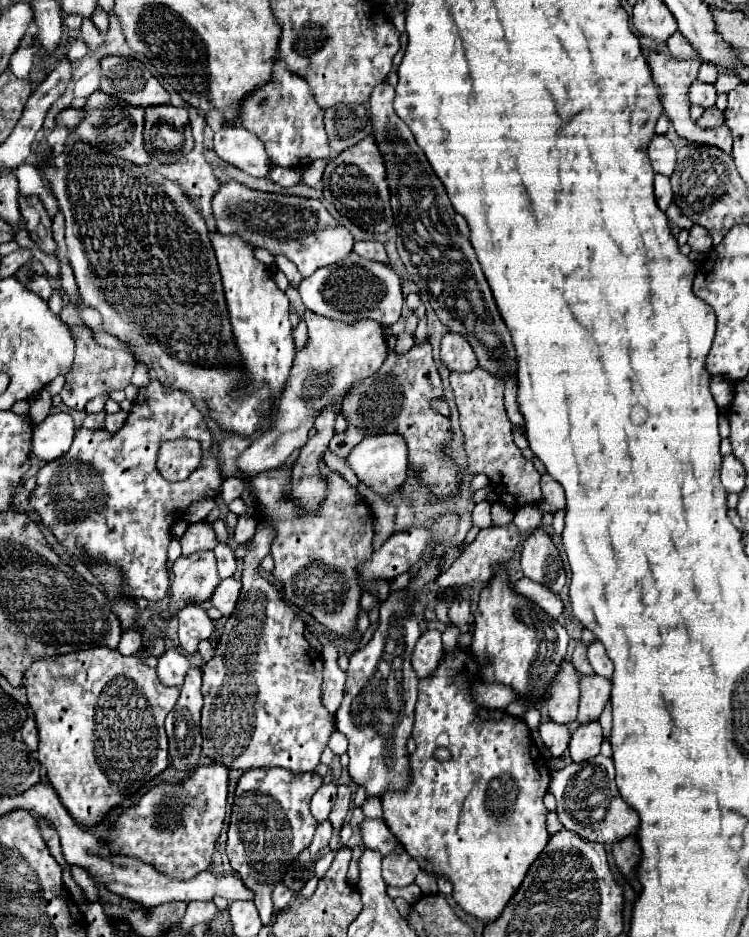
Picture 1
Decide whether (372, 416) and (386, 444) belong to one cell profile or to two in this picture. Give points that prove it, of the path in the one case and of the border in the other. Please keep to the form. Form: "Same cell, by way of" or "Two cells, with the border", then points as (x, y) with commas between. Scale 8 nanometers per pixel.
Two cells, with the border (345, 458), (348, 456), (348, 453), (363, 439), (363, 436), (393, 433), (403, 435), (403, 438), (406, 440), (409, 463)

